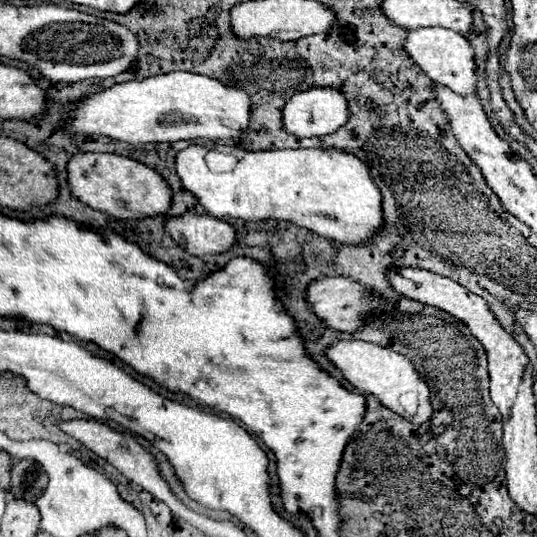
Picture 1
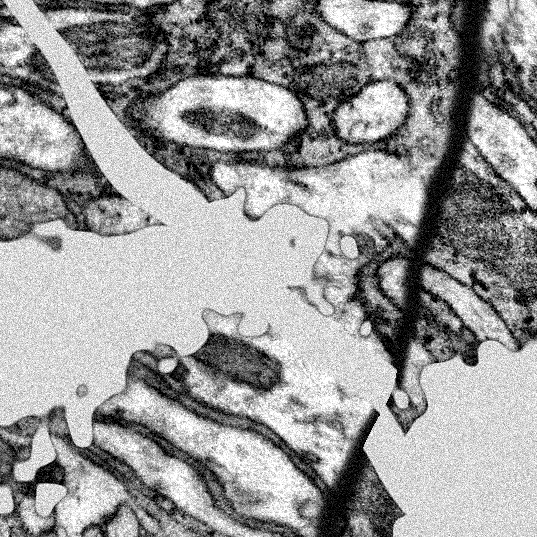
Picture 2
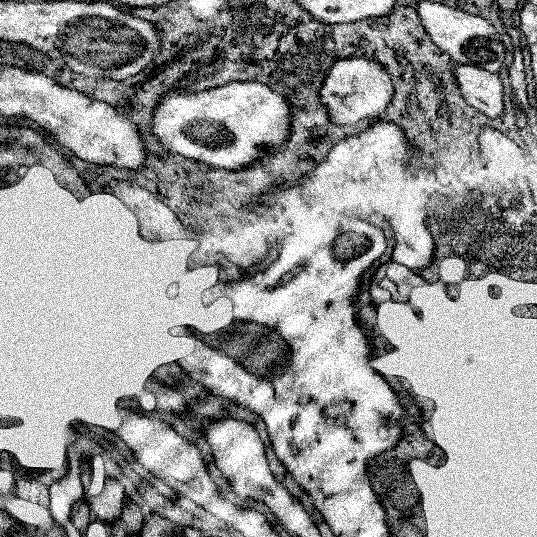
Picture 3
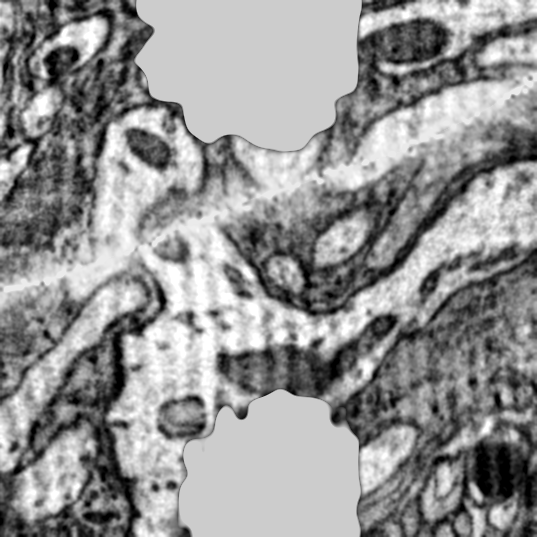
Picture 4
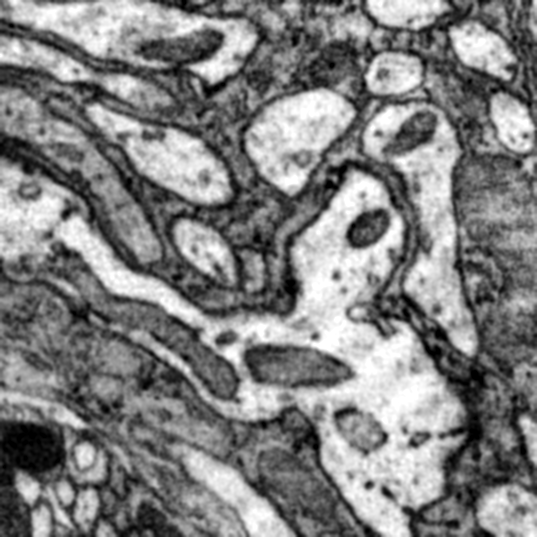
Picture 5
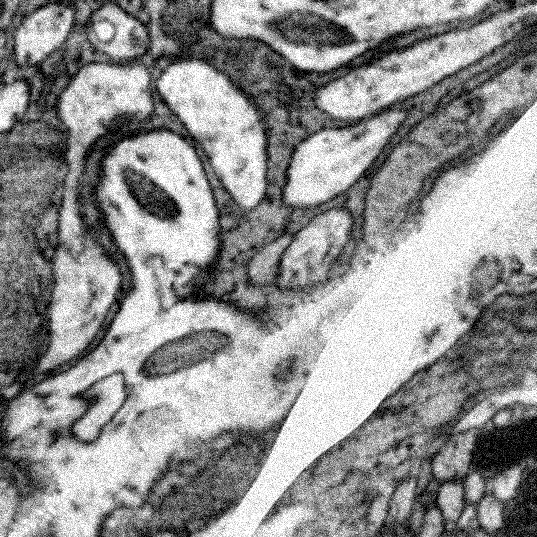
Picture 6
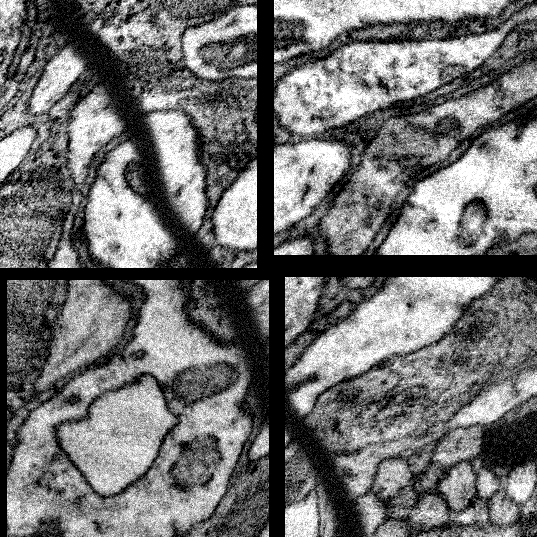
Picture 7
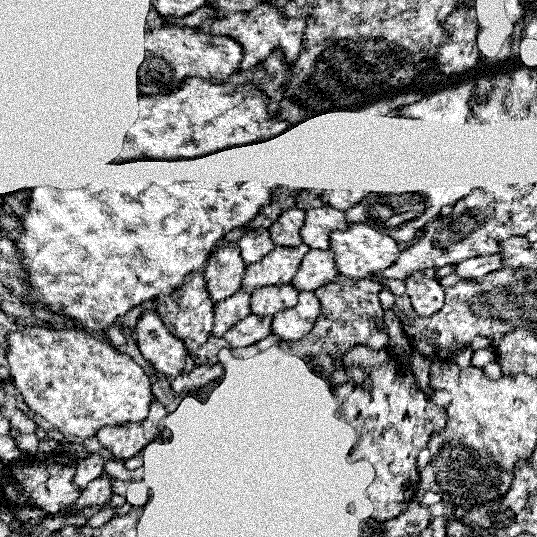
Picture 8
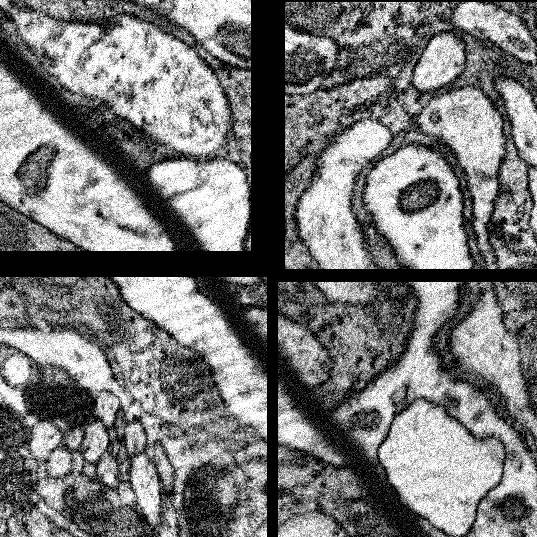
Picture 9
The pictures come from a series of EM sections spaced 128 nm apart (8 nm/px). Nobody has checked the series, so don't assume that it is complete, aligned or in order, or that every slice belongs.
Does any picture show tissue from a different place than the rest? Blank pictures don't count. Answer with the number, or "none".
8

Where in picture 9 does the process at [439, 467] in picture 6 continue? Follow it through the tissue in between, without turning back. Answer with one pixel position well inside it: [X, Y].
[107, 406]

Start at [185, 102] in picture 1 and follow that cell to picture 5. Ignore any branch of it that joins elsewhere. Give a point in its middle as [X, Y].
[286, 140]

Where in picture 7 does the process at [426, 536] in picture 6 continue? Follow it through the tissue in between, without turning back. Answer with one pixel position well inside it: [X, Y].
[430, 514]

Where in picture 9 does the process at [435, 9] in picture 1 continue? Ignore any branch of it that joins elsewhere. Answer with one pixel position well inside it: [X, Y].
[529, 132]

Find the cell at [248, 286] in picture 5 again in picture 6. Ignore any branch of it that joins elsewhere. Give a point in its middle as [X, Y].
[262, 266]

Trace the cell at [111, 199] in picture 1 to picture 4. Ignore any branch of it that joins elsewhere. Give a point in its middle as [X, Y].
[344, 238]

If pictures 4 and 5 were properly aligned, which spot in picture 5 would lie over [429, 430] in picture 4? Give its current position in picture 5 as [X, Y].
[98, 419]

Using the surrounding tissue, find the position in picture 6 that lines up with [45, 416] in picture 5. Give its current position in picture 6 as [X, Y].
[494, 425]

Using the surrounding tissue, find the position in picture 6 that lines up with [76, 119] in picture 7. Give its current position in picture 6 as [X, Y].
[51, 97]

